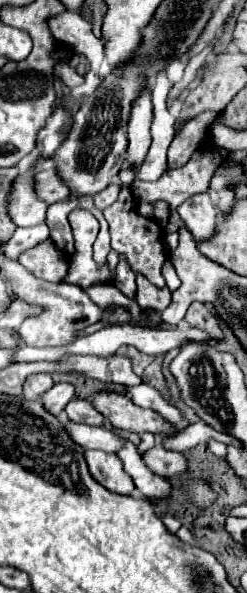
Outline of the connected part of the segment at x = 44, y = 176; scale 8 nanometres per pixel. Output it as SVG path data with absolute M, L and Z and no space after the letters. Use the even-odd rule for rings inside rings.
M51 164L49 170L37 170L35 172L35 194L45 204L55 204L61 200L67 200L67 186L59 182L59 176L55 172L55 166Z

